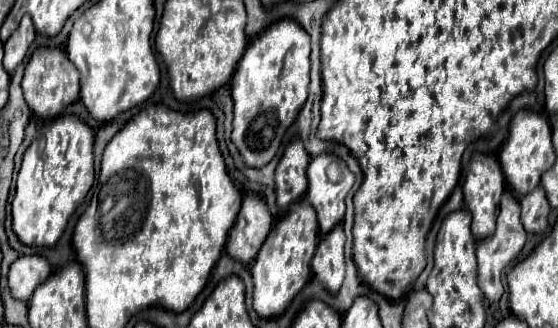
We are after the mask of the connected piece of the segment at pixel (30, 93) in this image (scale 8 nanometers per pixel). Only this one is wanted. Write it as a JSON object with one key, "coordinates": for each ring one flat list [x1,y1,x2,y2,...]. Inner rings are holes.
{"coordinates":[[40,47,40,49,34,51,34,55,30,57,30,61,26,65,22,87,24,87,24,97,26,97,28,107,38,117,42,117,42,119,56,119,56,117,62,115,62,111,70,103,74,103,78,99,78,93,80,93,80,73,70,63,70,59,66,57,64,49]]}

